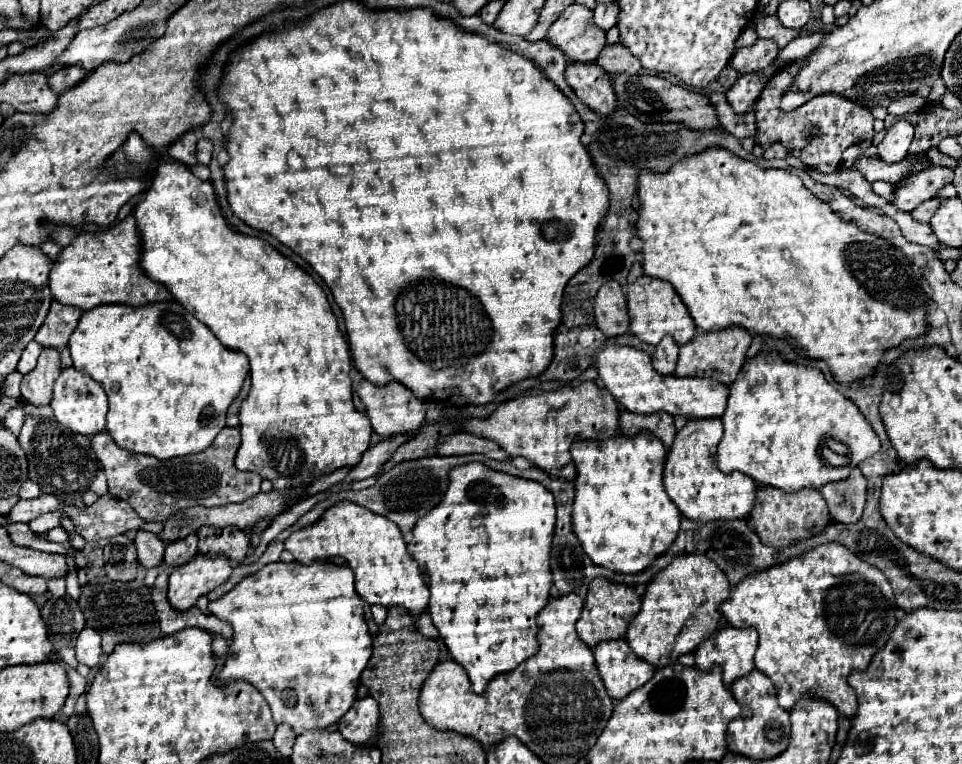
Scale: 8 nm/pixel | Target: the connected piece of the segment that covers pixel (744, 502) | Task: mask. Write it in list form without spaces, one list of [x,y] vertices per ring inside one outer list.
[[[701,418],[699,422],[687,420],[687,424],[677,430],[675,442],[667,452],[663,472],[665,492],[677,504],[681,514],[691,520],[709,522],[723,518],[745,518],[753,508],[757,484],[739,472],[723,474],[713,464],[713,452],[717,452],[721,436],[723,426],[719,418]]]

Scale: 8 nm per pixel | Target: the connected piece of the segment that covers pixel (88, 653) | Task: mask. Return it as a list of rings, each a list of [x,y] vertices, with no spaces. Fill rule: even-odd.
[[[85,626],[85,630],[79,634],[77,642],[75,642],[75,652],[77,652],[77,660],[79,664],[87,664],[87,666],[97,666],[101,660],[101,638],[99,634],[95,634],[93,628]]]

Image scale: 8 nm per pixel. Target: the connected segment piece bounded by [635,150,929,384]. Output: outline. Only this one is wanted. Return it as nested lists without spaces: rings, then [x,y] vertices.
[[[703,150],[699,154],[681,158],[679,162],[675,162],[675,166],[671,166],[671,170],[665,170],[665,172],[643,170],[639,174],[637,202],[639,202],[639,206],[637,206],[635,234],[637,234],[637,238],[643,240],[643,248],[639,252],[643,256],[643,260],[641,260],[643,272],[647,276],[671,282],[673,288],[677,290],[677,294],[681,296],[683,304],[687,306],[695,326],[701,328],[703,332],[707,332],[707,330],[713,332],[713,330],[721,330],[727,326],[743,326],[751,334],[777,336],[777,338],[791,336],[797,340],[797,348],[801,350],[803,356],[825,360],[837,382],[851,384],[855,378],[865,378],[865,376],[873,374],[875,366],[879,364],[879,360],[883,356],[883,350],[887,350],[889,346],[897,346],[905,338],[917,338],[917,336],[925,334],[925,330],[927,330],[925,302],[929,300],[929,296],[919,286],[919,276],[921,276],[919,268],[915,264],[911,264],[907,258],[903,258],[903,262],[901,262],[899,252],[891,244],[887,244],[887,248],[885,248],[883,238],[861,232],[857,226],[843,222],[831,210],[831,206],[827,202],[819,200],[809,188],[805,188],[801,178],[797,174],[791,174],[789,170],[781,170],[781,168],[765,170],[755,162],[747,162],[747,160],[731,154],[729,150]]]

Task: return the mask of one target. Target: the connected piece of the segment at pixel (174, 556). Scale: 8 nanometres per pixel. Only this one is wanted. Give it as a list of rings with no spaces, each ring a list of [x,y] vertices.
[[[189,534],[179,542],[171,542],[165,546],[165,564],[181,566],[189,562],[197,554],[197,534]]]

